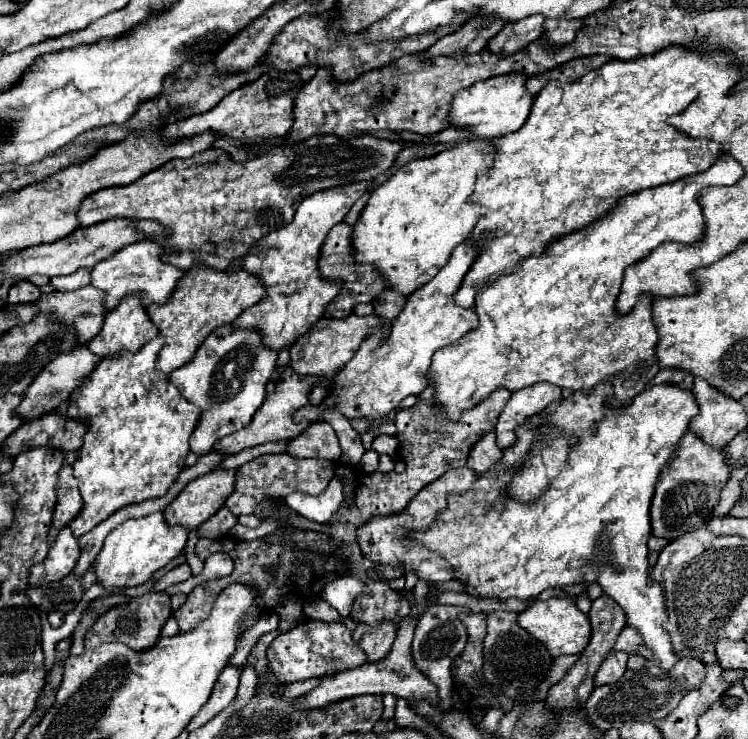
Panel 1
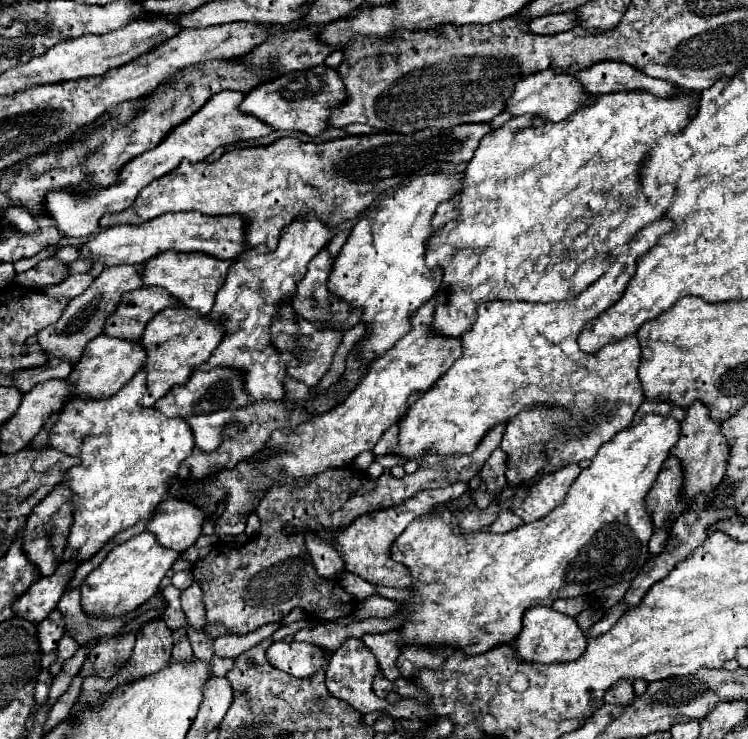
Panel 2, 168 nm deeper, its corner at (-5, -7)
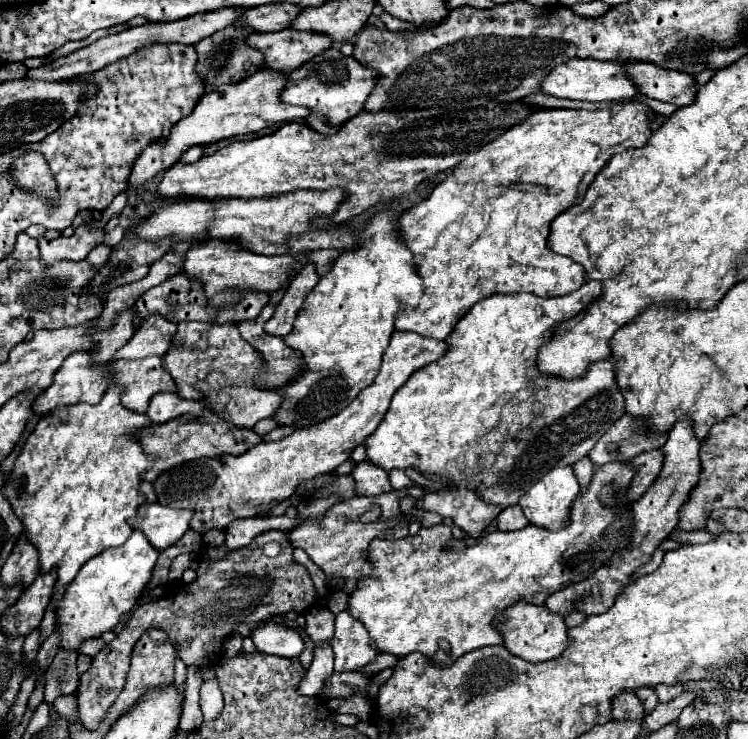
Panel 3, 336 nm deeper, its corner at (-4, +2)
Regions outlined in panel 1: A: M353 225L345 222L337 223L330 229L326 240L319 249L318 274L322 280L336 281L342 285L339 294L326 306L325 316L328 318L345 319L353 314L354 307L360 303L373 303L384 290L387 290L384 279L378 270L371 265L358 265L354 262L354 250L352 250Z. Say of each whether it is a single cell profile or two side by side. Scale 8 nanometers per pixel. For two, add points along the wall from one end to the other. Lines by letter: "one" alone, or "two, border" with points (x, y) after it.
A: one

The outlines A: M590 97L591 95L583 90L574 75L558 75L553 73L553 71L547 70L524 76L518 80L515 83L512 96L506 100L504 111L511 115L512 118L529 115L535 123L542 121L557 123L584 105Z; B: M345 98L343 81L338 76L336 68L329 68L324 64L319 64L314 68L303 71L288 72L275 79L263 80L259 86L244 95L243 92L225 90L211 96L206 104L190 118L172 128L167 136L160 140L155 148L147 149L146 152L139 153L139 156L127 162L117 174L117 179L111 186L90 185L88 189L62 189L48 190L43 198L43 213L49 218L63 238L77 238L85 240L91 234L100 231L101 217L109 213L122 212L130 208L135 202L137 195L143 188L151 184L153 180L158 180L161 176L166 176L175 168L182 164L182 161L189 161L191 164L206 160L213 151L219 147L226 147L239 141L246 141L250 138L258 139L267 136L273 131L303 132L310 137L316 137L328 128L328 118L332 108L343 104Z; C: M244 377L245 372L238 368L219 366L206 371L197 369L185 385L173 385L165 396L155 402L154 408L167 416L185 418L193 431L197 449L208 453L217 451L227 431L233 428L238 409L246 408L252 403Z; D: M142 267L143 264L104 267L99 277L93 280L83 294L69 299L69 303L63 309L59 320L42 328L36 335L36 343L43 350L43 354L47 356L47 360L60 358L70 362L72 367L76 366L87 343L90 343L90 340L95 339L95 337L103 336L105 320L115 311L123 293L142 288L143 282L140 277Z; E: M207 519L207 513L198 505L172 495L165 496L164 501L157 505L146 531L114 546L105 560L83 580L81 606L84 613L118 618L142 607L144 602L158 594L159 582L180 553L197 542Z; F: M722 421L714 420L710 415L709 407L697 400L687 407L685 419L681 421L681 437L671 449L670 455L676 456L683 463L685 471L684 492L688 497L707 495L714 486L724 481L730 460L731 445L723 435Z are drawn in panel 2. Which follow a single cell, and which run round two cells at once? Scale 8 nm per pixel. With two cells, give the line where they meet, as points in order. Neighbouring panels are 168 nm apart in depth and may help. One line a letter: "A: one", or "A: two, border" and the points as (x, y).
A: one
B: two, border (244, 95), (238, 109), (260, 119), (272, 129)
C: one
D: one
E: two, border (146, 531), (151, 531), (162, 545), (179, 553)
F: one

